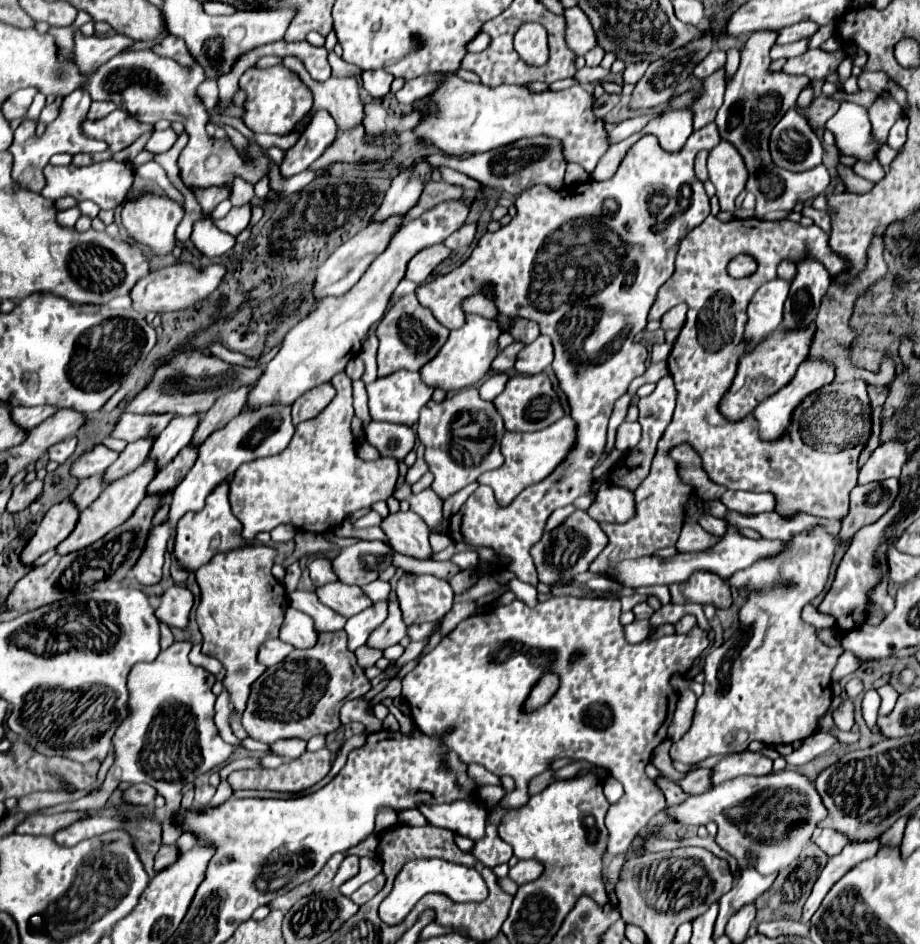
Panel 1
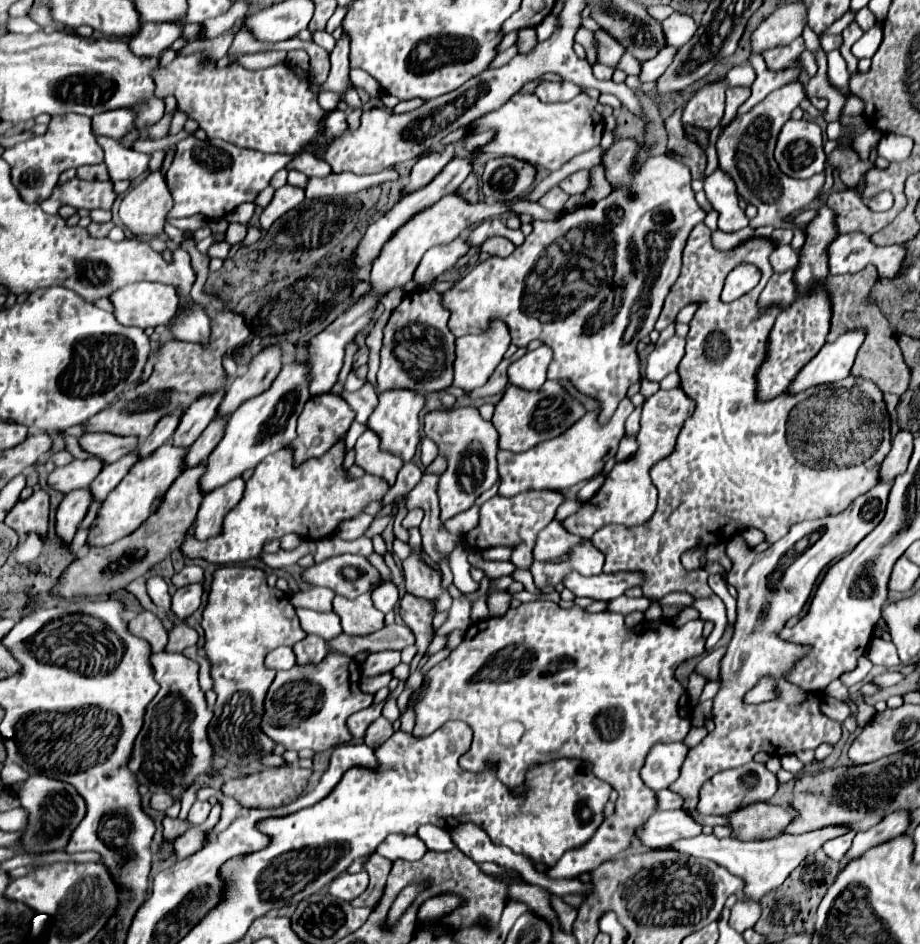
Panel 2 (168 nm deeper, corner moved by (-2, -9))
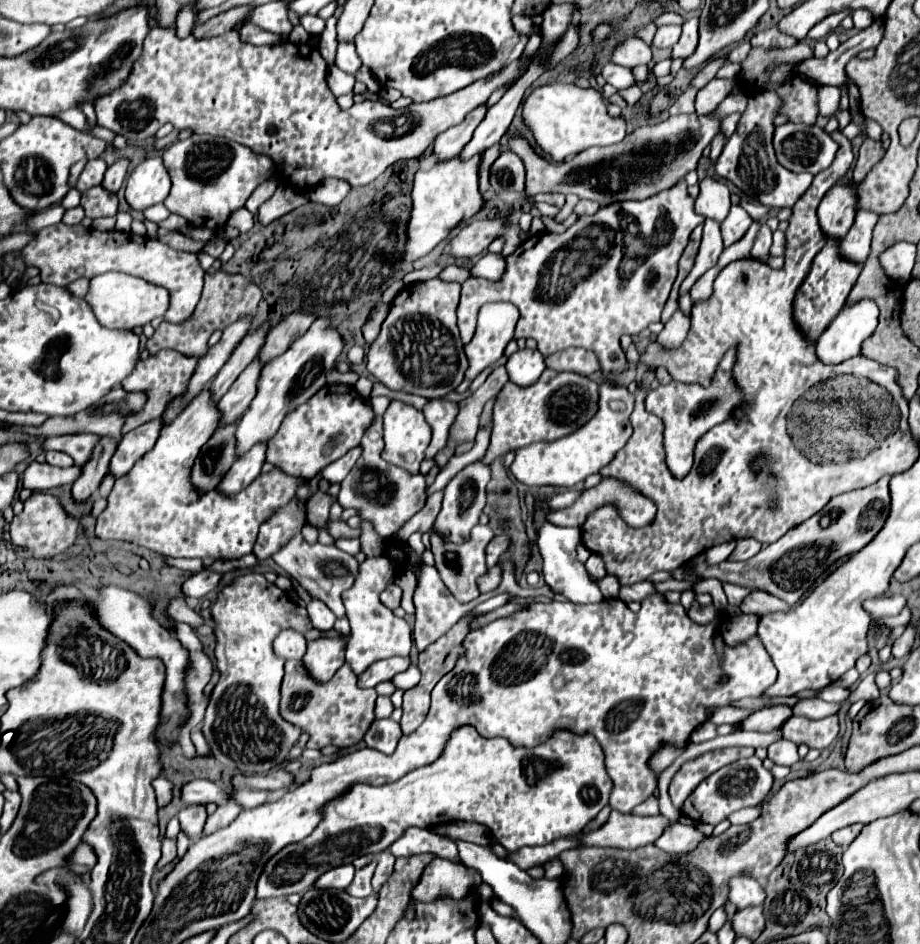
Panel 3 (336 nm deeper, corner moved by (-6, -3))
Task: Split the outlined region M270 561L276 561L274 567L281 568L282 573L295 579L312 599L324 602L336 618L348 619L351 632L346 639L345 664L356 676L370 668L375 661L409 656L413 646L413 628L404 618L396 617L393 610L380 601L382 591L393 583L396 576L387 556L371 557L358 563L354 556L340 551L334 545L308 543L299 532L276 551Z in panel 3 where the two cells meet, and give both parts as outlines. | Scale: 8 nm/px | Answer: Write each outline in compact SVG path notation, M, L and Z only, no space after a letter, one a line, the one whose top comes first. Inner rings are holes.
M296 533L288 540L279 551L276 551L270 561L276 561L274 567L279 567L282 573L287 574L292 580L296 580L301 587L306 589L312 599L324 602L336 618L345 617L342 594L354 585L358 562L354 556L340 551L334 545L324 545L320 542L314 545L305 541L302 533Z
M385 555L365 559L358 564L358 573L354 585L342 594L345 617L348 619L351 632L346 639L345 664L359 676L375 661L387 657L408 657L413 646L413 628L404 618L398 618L393 610L385 607L380 595L387 585L395 580L396 572Z

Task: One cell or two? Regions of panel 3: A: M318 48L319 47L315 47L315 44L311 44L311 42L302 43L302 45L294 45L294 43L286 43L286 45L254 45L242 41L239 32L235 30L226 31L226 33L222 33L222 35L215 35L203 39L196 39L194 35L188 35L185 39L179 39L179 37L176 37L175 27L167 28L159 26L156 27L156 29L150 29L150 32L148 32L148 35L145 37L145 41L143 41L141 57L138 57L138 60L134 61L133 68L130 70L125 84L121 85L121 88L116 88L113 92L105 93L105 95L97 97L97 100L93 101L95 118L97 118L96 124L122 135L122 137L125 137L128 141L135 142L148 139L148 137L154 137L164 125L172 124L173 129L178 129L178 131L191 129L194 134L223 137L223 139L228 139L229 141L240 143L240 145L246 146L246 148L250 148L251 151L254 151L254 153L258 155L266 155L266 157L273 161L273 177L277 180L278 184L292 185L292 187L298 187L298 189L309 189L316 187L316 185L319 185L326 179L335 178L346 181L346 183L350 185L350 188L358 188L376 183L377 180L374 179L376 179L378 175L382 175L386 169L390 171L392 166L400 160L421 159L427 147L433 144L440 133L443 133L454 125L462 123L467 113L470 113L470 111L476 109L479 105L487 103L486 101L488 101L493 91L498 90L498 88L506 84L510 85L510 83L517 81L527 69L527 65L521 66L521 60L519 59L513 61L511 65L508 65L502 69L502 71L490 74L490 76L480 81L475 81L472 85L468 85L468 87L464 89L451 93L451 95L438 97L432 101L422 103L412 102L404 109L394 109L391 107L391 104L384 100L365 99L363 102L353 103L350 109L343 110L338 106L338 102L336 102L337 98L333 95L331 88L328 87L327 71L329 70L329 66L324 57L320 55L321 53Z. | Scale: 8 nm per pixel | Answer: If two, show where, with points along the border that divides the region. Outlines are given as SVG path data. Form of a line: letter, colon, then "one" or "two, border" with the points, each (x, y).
A: one

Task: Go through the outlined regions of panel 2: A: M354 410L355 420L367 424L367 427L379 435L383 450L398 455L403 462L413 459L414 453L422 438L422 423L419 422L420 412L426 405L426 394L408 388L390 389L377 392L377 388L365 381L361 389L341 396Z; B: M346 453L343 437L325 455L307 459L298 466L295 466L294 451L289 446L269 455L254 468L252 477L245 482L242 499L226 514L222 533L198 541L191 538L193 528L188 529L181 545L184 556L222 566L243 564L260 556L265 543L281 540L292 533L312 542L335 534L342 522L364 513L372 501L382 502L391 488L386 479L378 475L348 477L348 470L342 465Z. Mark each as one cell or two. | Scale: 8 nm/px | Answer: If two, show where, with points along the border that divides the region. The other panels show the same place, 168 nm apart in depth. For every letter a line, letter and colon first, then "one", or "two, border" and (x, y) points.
A: two, border (378, 393), (376, 406), (369, 414), (366, 420), (367, 423)
B: one

